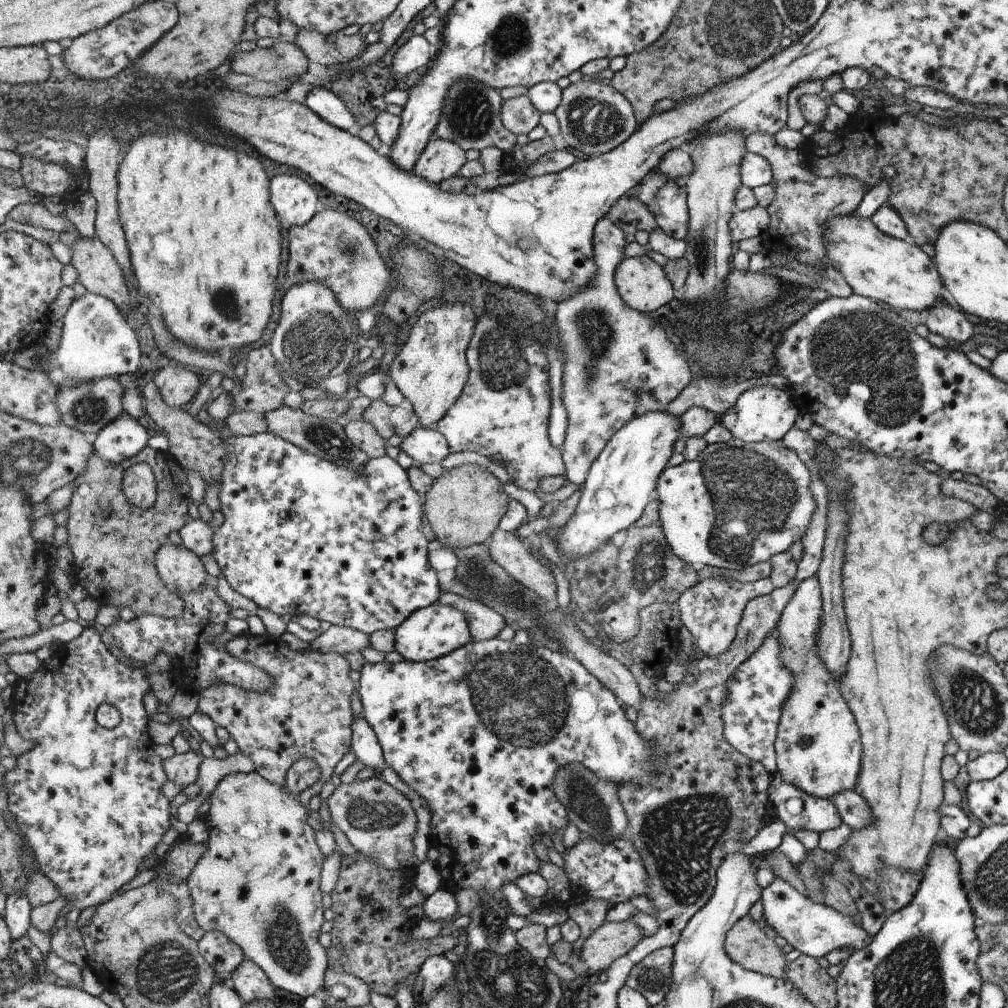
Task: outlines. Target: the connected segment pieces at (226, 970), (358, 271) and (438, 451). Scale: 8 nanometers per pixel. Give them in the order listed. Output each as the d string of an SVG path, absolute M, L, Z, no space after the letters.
M205 932L197 944L202 957L213 966L217 976L227 978L244 960L242 948L222 932Z
M322 210L313 216L304 227L294 227L289 231L287 276L292 284L304 281L316 281L326 284L336 295L336 302L342 309L351 314L360 314L361 311L378 306L378 300L382 294L388 294L386 288L391 281L391 268L387 266L383 258L380 258L372 238L368 236L366 228L356 222L354 218L334 212L334 210Z
M418 426L408 434L400 444L400 450L406 452L417 466L438 463L450 453L448 441L433 427Z

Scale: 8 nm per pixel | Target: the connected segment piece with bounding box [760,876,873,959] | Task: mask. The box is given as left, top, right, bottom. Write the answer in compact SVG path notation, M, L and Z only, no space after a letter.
M776 876L770 884L762 890L762 905L766 923L794 949L814 959L827 956L836 948L848 948L852 952L866 948L872 942L870 936L862 926L855 924L850 916L828 907L822 902L816 902L800 894L788 880Z

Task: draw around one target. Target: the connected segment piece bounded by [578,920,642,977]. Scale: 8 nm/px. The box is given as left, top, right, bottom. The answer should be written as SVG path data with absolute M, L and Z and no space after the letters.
M607 922L596 928L580 948L580 960L585 962L589 972L595 977L606 971L614 960L625 956L642 940L642 929L638 924Z

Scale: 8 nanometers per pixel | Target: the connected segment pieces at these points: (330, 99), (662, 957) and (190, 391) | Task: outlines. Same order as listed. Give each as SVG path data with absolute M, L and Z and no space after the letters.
M324 86L310 90L304 104L313 109L322 120L329 121L336 128L354 132L358 129L354 114L339 96Z
M673 948L659 949L633 968L626 985L638 990L650 1006L658 1005L672 988L672 962Z
M174 363L158 369L149 378L157 385L165 404L172 408L185 408L194 400L194 394L200 386L198 376L194 372Z

